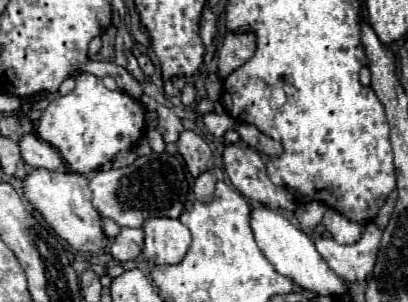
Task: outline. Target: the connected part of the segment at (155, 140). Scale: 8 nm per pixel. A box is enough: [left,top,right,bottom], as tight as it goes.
[146,129,166,153]

